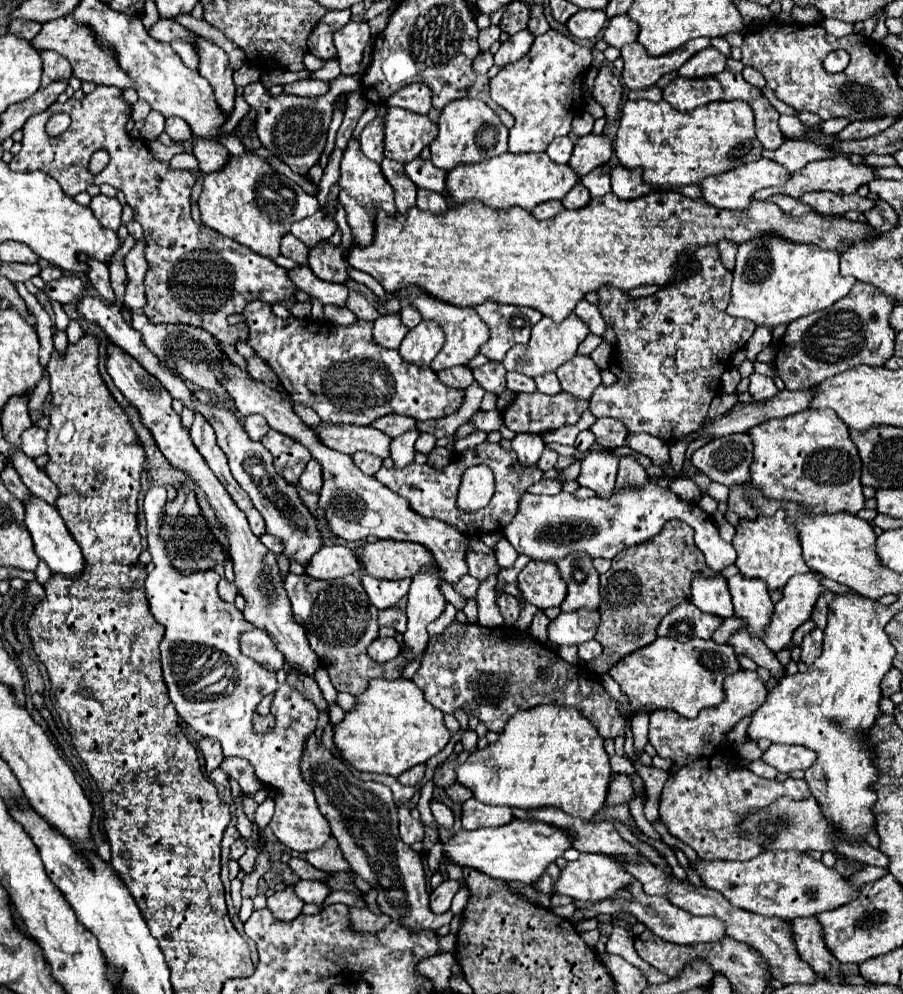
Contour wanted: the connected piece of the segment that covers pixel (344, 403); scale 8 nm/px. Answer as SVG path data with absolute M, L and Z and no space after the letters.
M253 300L247 304L243 314L229 316L231 324L237 322L249 324L249 346L263 358L279 376L285 392L295 400L309 408L313 408L323 422L331 424L359 424L369 426L373 420L385 414L403 414L415 420L429 420L429 418L443 418L455 412L463 402L463 392L453 390L437 380L437 374L431 368L421 368L411 362L401 360L397 350L381 348L371 338L373 322L357 320L353 326L333 326L327 322L317 320L299 320L299 318L277 318L271 312L271 306L261 300Z

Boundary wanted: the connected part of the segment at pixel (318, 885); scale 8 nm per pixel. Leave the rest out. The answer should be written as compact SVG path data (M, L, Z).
M299 880L295 884L295 892L307 904L323 904L325 898L331 894L331 890L325 888L323 882L311 882L311 880Z

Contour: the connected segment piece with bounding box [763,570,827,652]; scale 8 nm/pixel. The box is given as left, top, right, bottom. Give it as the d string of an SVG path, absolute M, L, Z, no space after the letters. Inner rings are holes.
M813 570L789 578L787 586L783 588L783 598L775 604L775 614L763 636L769 650L777 652L789 646L793 632L811 618L817 596L821 596L821 590L827 590L821 580L823 576Z

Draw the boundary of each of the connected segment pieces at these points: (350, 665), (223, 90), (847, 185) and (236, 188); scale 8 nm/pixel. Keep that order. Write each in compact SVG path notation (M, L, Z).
M305 574L285 576L285 590L291 600L295 620L305 626L307 640L317 652L321 664L327 668L333 686L339 692L349 692L353 696L365 692L369 680L373 678L397 678L403 666L403 660L397 658L397 662L393 662L393 670L389 672L383 668L383 664L377 664L369 658L367 646L377 638L377 608L373 608L369 602L359 578L359 574L337 580L313 580Z
M205 38L197 40L197 48L201 58L199 74L209 80L209 84L215 90L215 100L221 112L229 116L235 108L235 84L231 78L233 70L229 66L229 58L219 46L207 42Z
M835 156L831 160L811 162L801 172L795 172L783 186L773 192L787 194L791 198L801 198L805 192L831 190L837 194L857 192L859 186L875 178L875 168L867 164L853 164L845 156Z
M245 152L241 158L231 156L221 172L205 174L199 210L205 226L251 248L259 256L275 260L281 256L281 238L291 230L291 224L313 216L319 210L319 202L315 194L307 194L303 186L275 172L263 158Z

